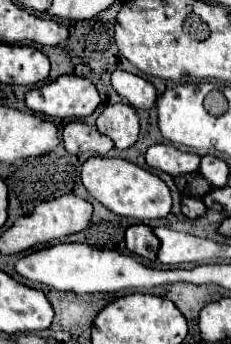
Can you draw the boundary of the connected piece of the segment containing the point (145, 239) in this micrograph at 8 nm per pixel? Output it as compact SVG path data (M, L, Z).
M135 224L129 226L125 232L125 240L127 240L127 250L131 250L137 256L143 256L147 260L155 260L157 258L157 238L153 236L153 230L145 224Z

